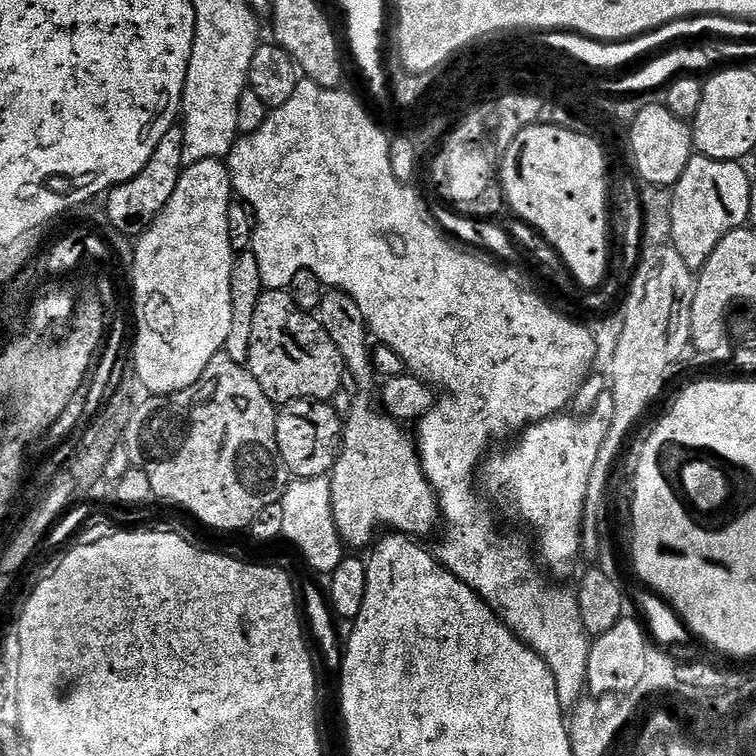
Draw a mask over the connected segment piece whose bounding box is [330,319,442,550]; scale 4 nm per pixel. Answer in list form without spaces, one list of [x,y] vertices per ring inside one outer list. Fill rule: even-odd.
[[[357,319],[355,323],[353,328],[335,333],[336,345],[347,375],[356,379],[357,386],[364,393],[353,402],[348,417],[346,414],[342,420],[343,437],[336,464],[330,473],[330,498],[340,539],[349,549],[360,550],[356,548],[367,549],[381,530],[424,538],[420,536],[430,535],[435,528],[437,531],[442,517],[440,504],[422,470],[415,439],[401,421],[378,406],[373,393],[372,396],[368,393],[372,388],[372,356],[368,353],[370,333],[366,321]]]

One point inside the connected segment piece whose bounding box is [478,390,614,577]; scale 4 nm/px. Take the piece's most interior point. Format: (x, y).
(547, 473)

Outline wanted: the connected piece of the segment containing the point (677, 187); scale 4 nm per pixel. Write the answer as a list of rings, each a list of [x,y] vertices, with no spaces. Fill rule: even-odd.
[[[694,154],[682,178],[671,189],[671,247],[688,269],[699,272],[713,253],[714,247],[736,228],[748,221],[750,180],[741,163],[710,159]]]

